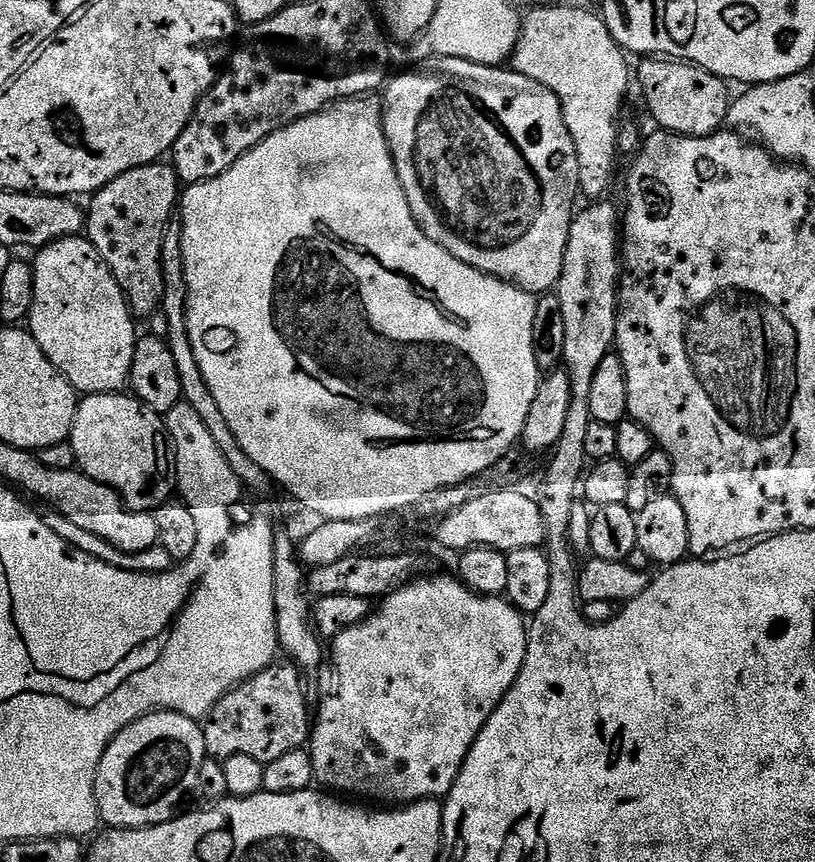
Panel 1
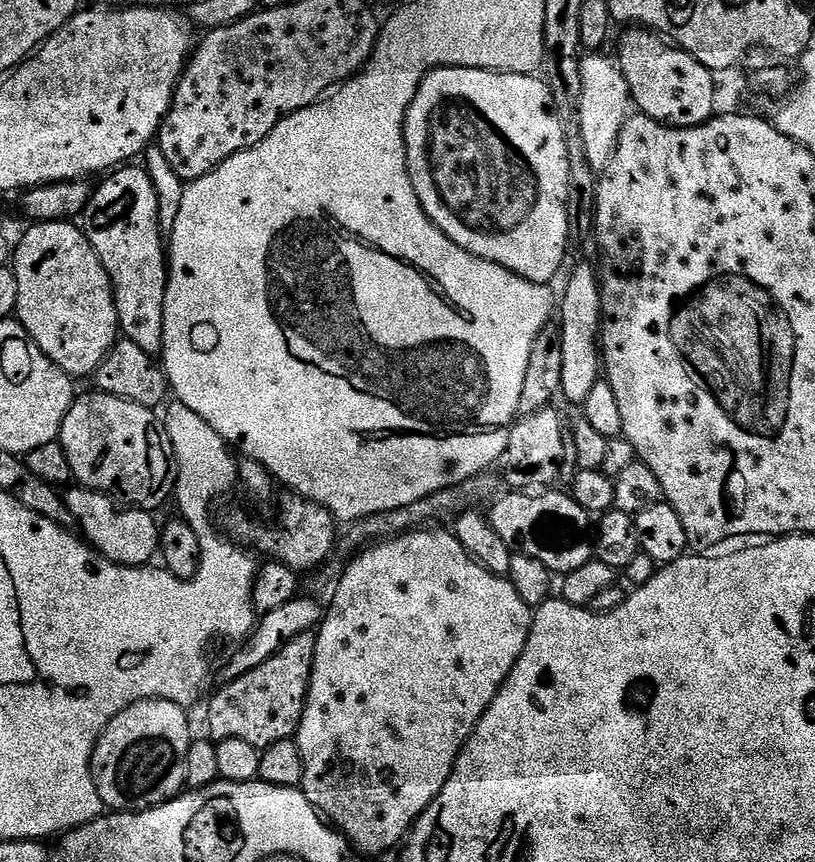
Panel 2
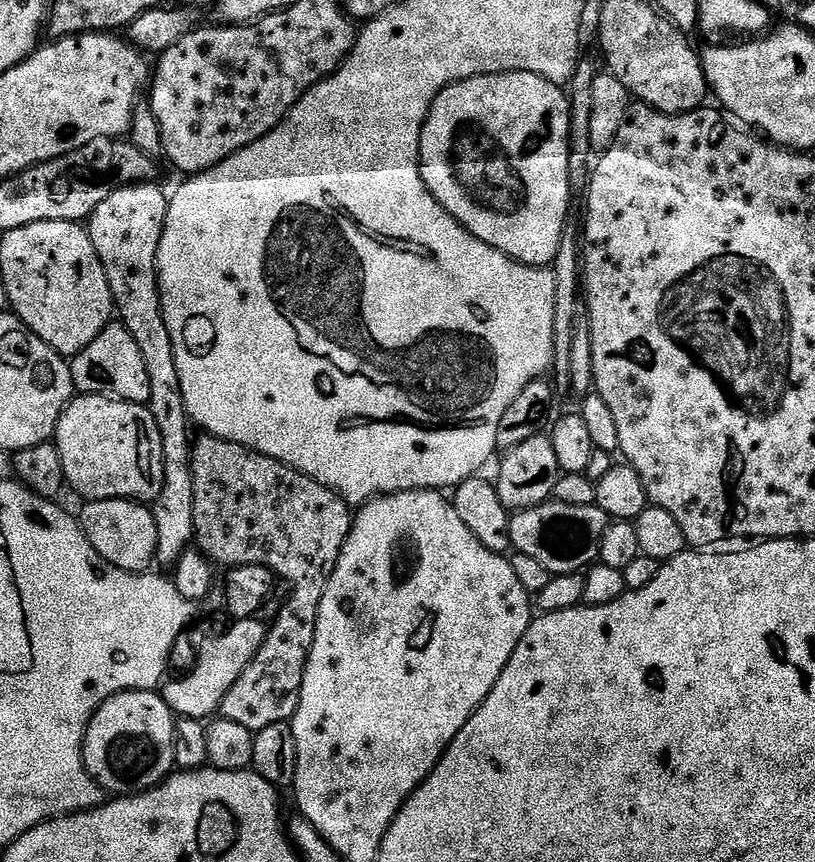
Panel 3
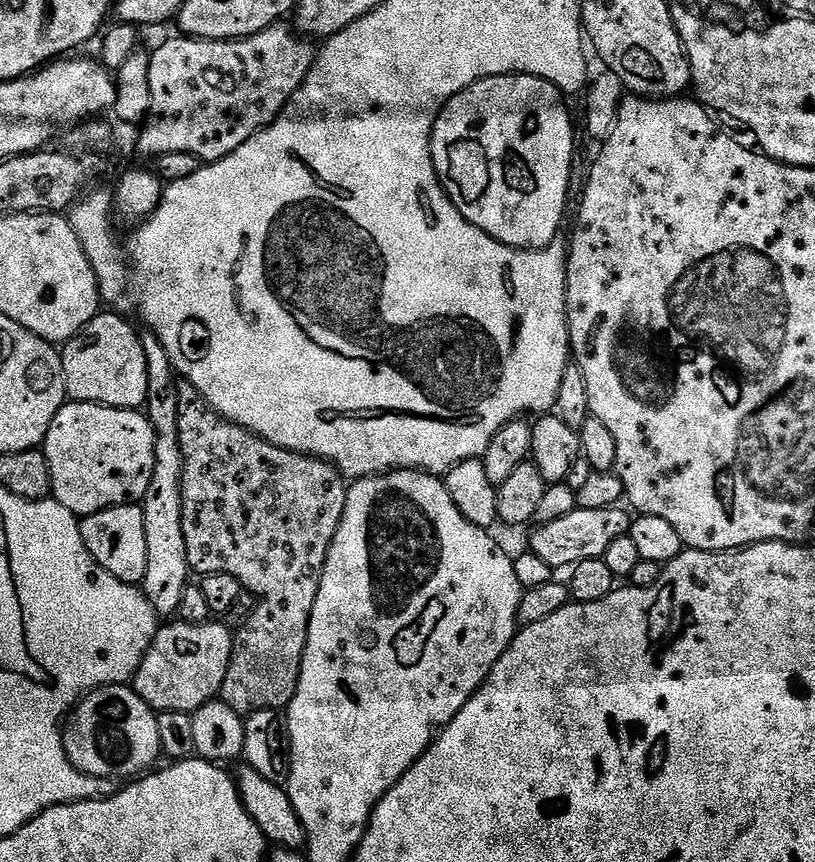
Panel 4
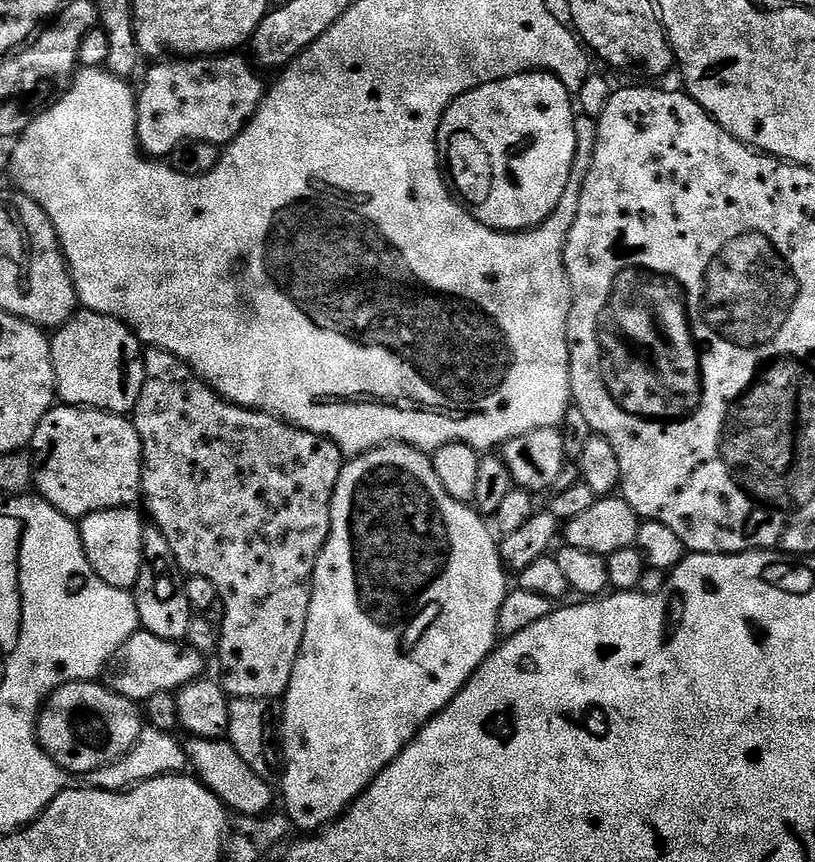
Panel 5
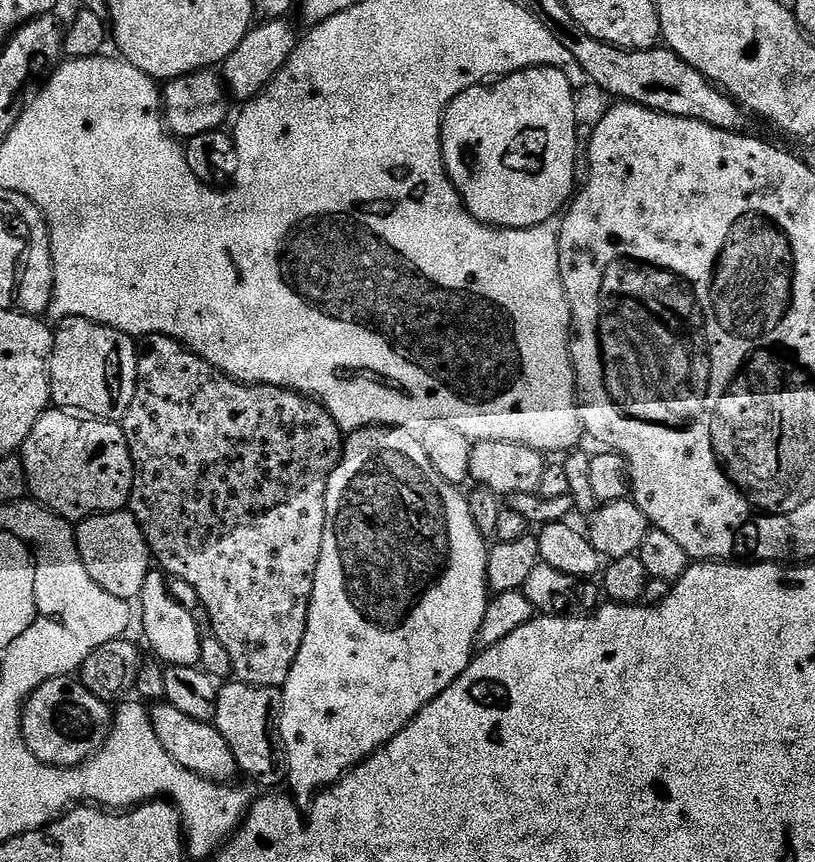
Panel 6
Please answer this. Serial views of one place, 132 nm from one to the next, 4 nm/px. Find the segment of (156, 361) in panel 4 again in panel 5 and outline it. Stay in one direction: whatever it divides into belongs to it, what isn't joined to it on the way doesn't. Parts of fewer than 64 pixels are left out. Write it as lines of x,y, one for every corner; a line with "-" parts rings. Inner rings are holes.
155,526
144,530
144,561
138,574
138,582
134,589
136,609
140,615
140,628
163,640
183,641
190,630
190,622
194,613
186,598
184,589
185,577
174,559
174,550
170,550
170,542

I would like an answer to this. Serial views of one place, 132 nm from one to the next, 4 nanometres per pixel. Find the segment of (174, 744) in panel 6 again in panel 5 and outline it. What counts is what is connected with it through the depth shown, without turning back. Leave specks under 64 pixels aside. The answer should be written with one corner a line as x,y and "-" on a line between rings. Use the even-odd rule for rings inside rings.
189,739
186,744
186,760
196,779
201,780
223,802
224,807
236,816
262,816
273,811
273,785
258,778
258,774
254,774
254,770
250,770
246,762
242,762
238,750
234,750
234,746
227,739

